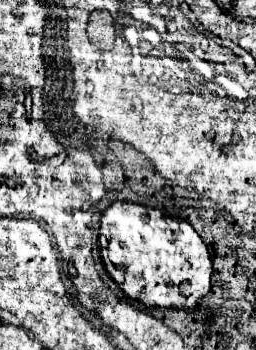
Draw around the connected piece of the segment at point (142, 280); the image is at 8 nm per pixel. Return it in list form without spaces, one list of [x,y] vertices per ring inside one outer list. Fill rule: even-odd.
[[[122,200],[102,212],[100,236],[108,242],[108,260],[124,272],[120,288],[144,306],[190,310],[210,292],[210,252],[188,222],[180,222],[178,230],[172,230],[164,212]]]

